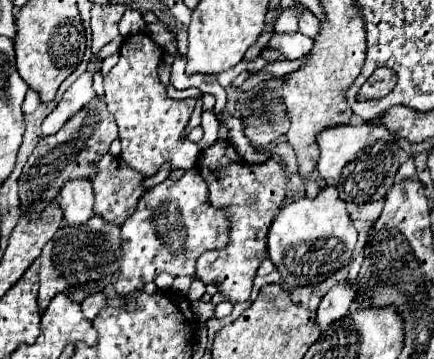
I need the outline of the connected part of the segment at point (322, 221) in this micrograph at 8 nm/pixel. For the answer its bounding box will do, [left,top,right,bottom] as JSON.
[267,185,357,289]

